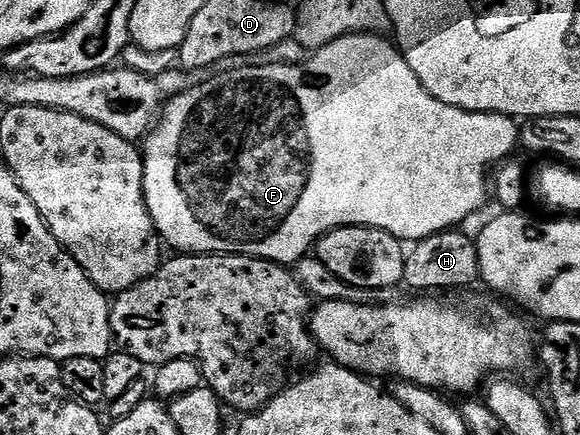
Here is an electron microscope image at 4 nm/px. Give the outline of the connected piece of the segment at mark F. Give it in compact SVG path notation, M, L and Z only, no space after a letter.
M350 34L341 36L332 40L323 48L312 52L308 56L310 58L306 63L261 63L258 67L237 67L234 71L225 71L222 75L213 75L206 83L197 83L194 87L189 87L186 91L181 91L173 100L166 102L159 112L159 118L154 122L150 132L143 140L143 158L145 168L143 169L143 189L145 190L145 204L153 218L153 224L157 227L157 234L161 236L166 244L169 243L177 253L188 253L191 255L253 255L256 259L270 259L273 263L282 265L293 265L298 261L306 258L314 250L315 244L321 236L333 231L337 227L378 227L387 233L391 233L396 239L402 241L416 241L426 239L440 231L447 231L461 225L468 215L473 215L485 203L485 191L487 195L487 175L485 179L485 170L496 168L505 162L514 154L513 150L519 147L519 123L516 118L507 115L497 115L494 111L464 111L455 105L447 105L443 101L439 101L435 97L431 97L431 93L427 93L427 89L423 89L423 85L419 81L419 77L415 77L415 73L407 65L407 61L397 50L392 42L387 41L388 38L382 37L380 34Z

